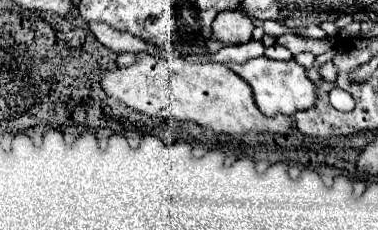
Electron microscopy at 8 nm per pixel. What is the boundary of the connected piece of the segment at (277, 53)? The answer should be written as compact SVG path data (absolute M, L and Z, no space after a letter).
M271 45L271 47L267 47L267 49L265 49L265 57L277 59L277 61L289 61L289 59L293 59L293 55L289 53L289 49L285 49L285 47L281 47L281 45Z

